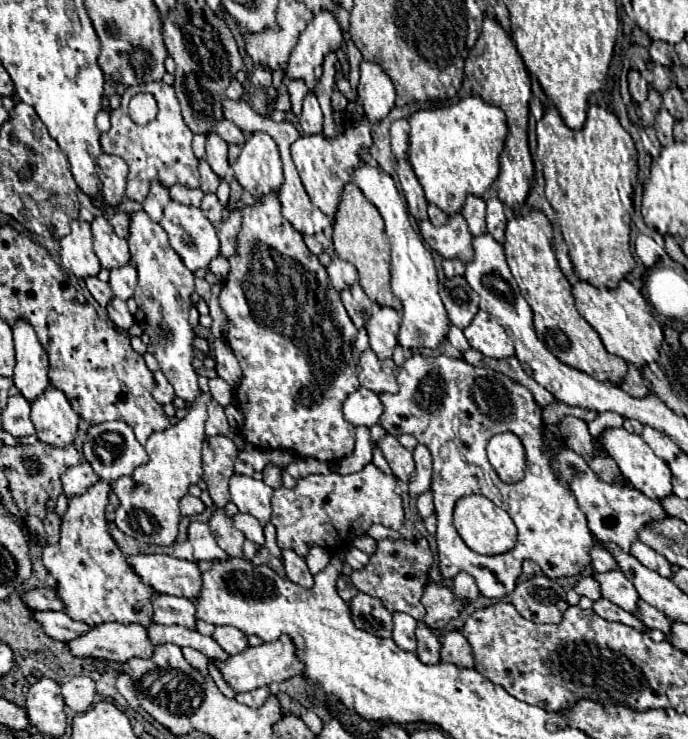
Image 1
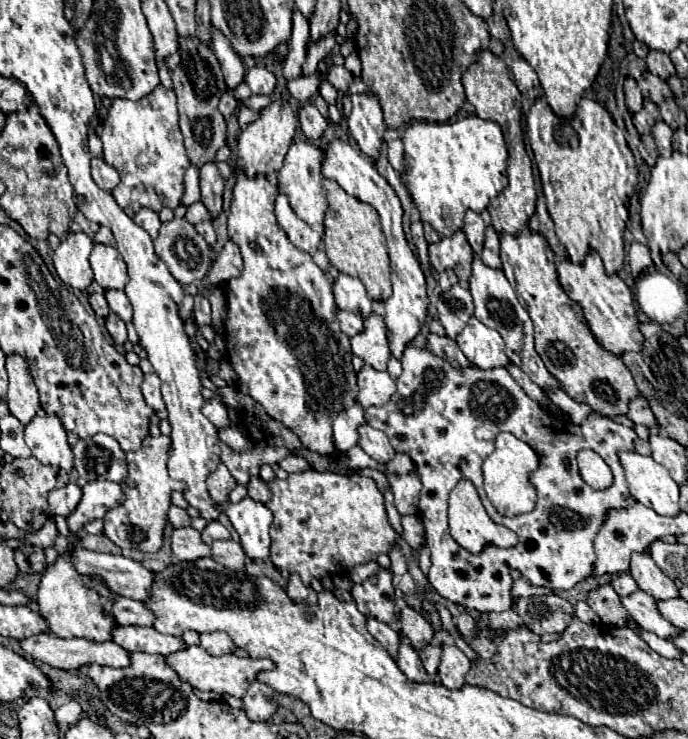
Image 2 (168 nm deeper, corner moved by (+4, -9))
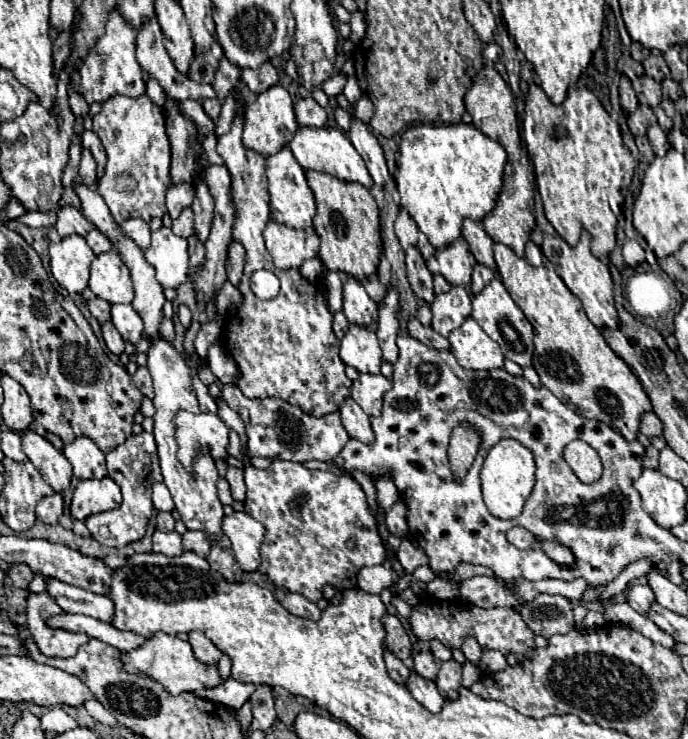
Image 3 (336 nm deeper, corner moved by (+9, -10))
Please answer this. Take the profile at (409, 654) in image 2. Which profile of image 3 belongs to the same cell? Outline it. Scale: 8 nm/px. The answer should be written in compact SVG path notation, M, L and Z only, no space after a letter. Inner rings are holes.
M411 670L409 678L407 678L407 688L415 696L415 700L419 700L431 712L439 712L439 708L445 702L445 698L437 692L437 686L431 680L421 678L415 670Z

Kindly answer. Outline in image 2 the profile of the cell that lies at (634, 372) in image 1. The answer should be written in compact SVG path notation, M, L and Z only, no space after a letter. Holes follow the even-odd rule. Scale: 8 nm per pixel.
M638 397L630 403L630 411L628 411L628 419L632 419L636 425L644 425L648 427L650 431L660 431L650 407L648 407L648 401L644 397Z

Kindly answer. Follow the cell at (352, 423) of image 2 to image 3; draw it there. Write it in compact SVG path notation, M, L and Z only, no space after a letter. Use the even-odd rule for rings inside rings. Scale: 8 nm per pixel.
M223 384L221 394L225 402L245 422L245 430L249 438L249 444L247 444L249 456L267 456L271 460L281 458L289 462L307 462L307 460L331 462L343 450L343 444L349 442L349 434L341 424L339 412L327 414L323 418L313 418L279 398L251 400L243 396L243 392L235 384Z

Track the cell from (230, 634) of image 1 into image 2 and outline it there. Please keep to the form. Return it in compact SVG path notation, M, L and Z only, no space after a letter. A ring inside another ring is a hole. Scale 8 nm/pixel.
M220 631L202 633L200 647L204 647L210 655L226 655L226 653L234 653L234 649L236 649L234 641L226 633L220 633Z

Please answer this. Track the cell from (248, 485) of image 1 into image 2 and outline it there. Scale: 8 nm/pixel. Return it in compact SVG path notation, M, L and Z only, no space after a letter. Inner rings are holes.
M244 497L240 503L228 503L224 513L230 519L234 531L238 533L240 545L242 545L244 553L250 559L266 559L268 553L270 553L270 535L268 535L268 529L272 525L272 511L268 507L264 507L264 503L258 503L258 501L252 501L252 499Z

